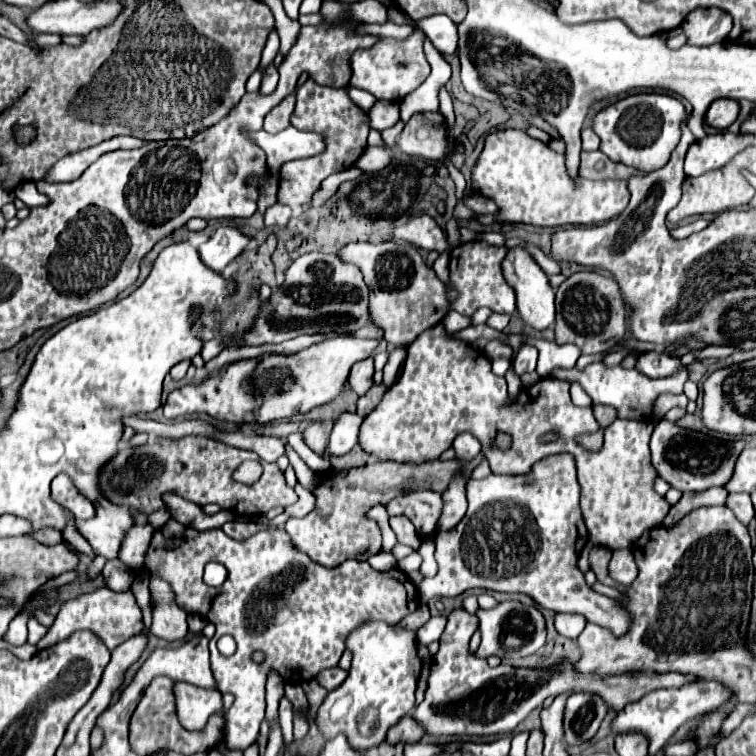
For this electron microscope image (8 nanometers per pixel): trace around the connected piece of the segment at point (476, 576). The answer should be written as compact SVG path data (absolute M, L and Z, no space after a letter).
M569 453L551 455L539 461L529 475L497 475L491 473L485 479L467 481L467 501L469 509L461 523L451 531L439 531L435 535L435 559L439 571L433 579L423 579L419 583L421 603L427 605L431 599L457 597L467 589L491 589L499 593L523 593L529 595L537 605L555 613L579 613L589 623L601 625L615 637L623 637L633 625L629 611L605 595L595 593L587 587L585 577L575 567L577 555L585 547L589 533L579 507L581 487L575 473L575 459Z

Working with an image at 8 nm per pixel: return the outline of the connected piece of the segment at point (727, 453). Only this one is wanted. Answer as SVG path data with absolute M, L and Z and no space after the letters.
M661 419L651 435L651 463L657 469L657 475L665 479L673 489L681 493L703 491L709 487L723 487L735 467L739 453L745 447L745 439L723 441L697 431L681 429L667 419Z

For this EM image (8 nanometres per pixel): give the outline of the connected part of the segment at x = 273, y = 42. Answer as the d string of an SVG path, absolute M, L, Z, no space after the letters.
M271 31L269 39L267 39L267 45L265 45L265 49L263 49L263 59L261 59L259 71L263 71L263 69L275 59L277 51L279 51L279 35L277 35L277 31Z

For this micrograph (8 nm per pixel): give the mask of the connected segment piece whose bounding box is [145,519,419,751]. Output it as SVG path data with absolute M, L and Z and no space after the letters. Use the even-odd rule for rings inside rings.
M169 519L153 535L145 567L149 573L157 573L173 585L177 593L177 603L185 607L185 611L201 613L203 617L207 617L207 621L215 623L217 631L209 641L211 671L217 683L217 691L231 693L235 697L235 703L227 713L225 739L229 749L239 751L245 751L259 737L259 725L265 719L265 681L269 669L277 669L279 675L289 683L303 683L315 679L321 669L337 667L341 653L345 651L345 635L353 627L357 627L359 621L383 619L385 623L397 623L397 617L407 617L419 607L417 587L411 583L409 575L397 575L397 567L379 573L369 567L369 563L345 561L339 567L327 569L309 561L305 553L293 549L289 537L281 529L261 531L245 541L233 541L221 529L201 533L193 527L177 523L175 519ZM209 559L219 561L229 571L225 585L215 589L203 583L203 567ZM225 633L237 641L237 651L231 657L223 657L217 651L217 639ZM255 651L261 651L265 655L263 663L253 661L251 655Z

